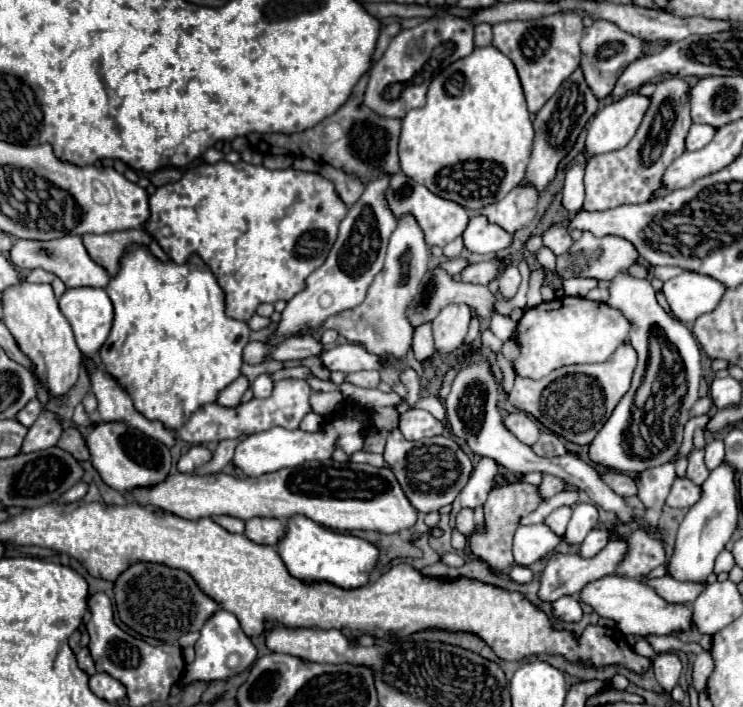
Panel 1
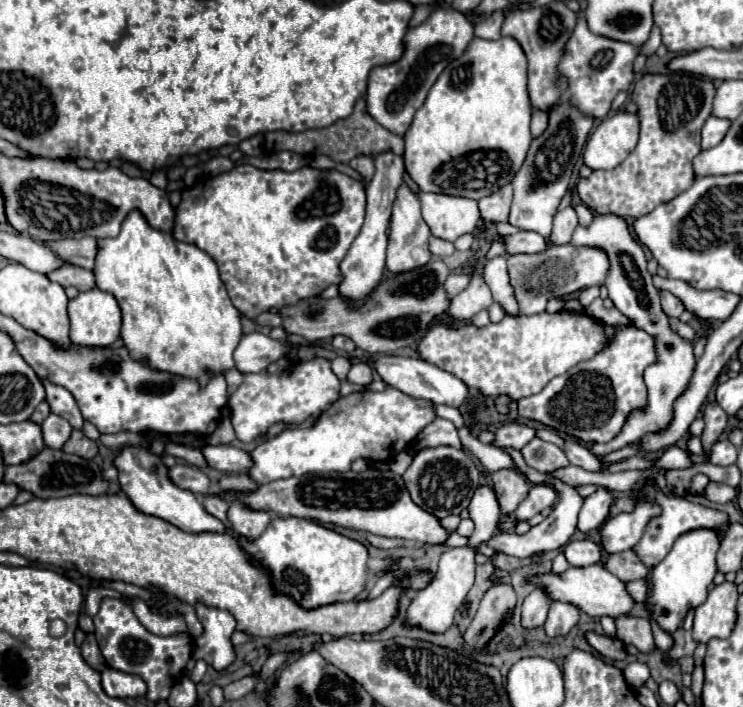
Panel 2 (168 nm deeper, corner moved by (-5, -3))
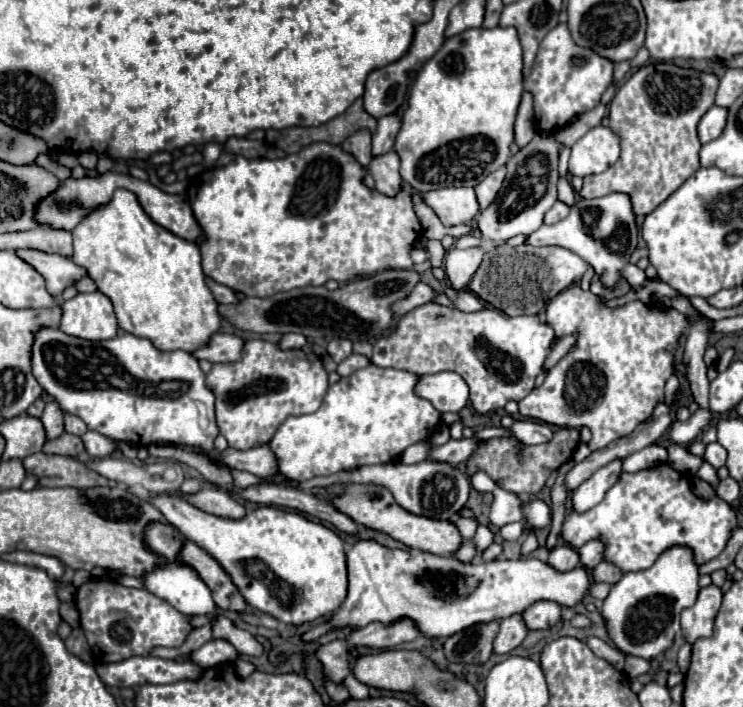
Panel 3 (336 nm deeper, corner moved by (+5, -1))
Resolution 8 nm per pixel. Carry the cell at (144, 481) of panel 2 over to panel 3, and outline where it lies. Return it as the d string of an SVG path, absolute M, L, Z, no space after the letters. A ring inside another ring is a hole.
M148 495L152 503L168 523L172 523L186 539L208 551L232 577L246 603L262 613L272 613L282 623L306 623L318 617L330 615L340 607L346 597L346 551L344 541L338 533L324 527L322 523L312 523L296 511L278 507L258 507L242 519L222 519L202 509L194 507L180 495Z

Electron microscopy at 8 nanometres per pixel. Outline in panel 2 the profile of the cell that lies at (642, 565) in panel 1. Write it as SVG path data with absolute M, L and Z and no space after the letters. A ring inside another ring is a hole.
M622 551L622 553L610 555L606 561L606 569L624 583L634 579L646 579L648 575L648 569L640 563L634 551Z

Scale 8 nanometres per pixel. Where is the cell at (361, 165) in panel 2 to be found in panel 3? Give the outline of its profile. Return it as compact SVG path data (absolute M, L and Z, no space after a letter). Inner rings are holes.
M358 131L358 133L354 133L352 137L348 137L342 143L342 149L346 153L350 153L362 167L368 167L370 161L372 161L372 155L370 155L370 139L372 139L370 133Z

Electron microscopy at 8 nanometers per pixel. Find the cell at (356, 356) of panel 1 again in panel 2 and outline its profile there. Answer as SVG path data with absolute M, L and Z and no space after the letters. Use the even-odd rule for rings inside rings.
M380 357L374 361L376 365L376 371L380 373L380 377L400 389L402 393L410 395L410 397L420 397L420 399L428 399L432 403L444 403L444 405L450 405L450 407L460 407L464 405L466 397L468 397L468 387L464 381L456 379L456 375L436 367L436 365L430 365L430 363L424 363L422 359L416 359L416 357Z

